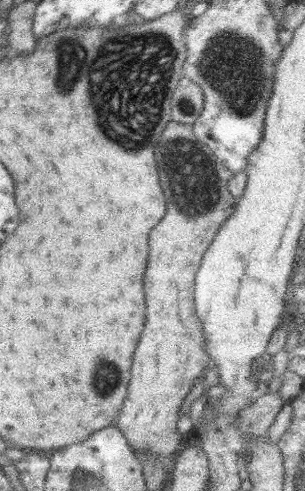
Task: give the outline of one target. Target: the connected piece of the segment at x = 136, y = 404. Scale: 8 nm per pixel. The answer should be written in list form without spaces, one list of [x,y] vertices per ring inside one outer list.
[[[169,121],[155,147],[159,183],[167,199],[167,215],[149,235],[149,261],[145,273],[145,299],[147,299],[147,321],[141,333],[139,345],[133,355],[129,393],[117,416],[117,428],[125,434],[132,452],[152,451],[169,472],[175,455],[183,447],[184,436],[177,431],[179,409],[191,387],[198,383],[212,361],[206,350],[206,335],[199,321],[194,305],[195,273],[199,271],[203,255],[214,241],[217,230],[235,211],[236,199],[229,191],[228,181],[234,176],[232,171],[211,151],[208,145],[195,137],[192,126]]]

